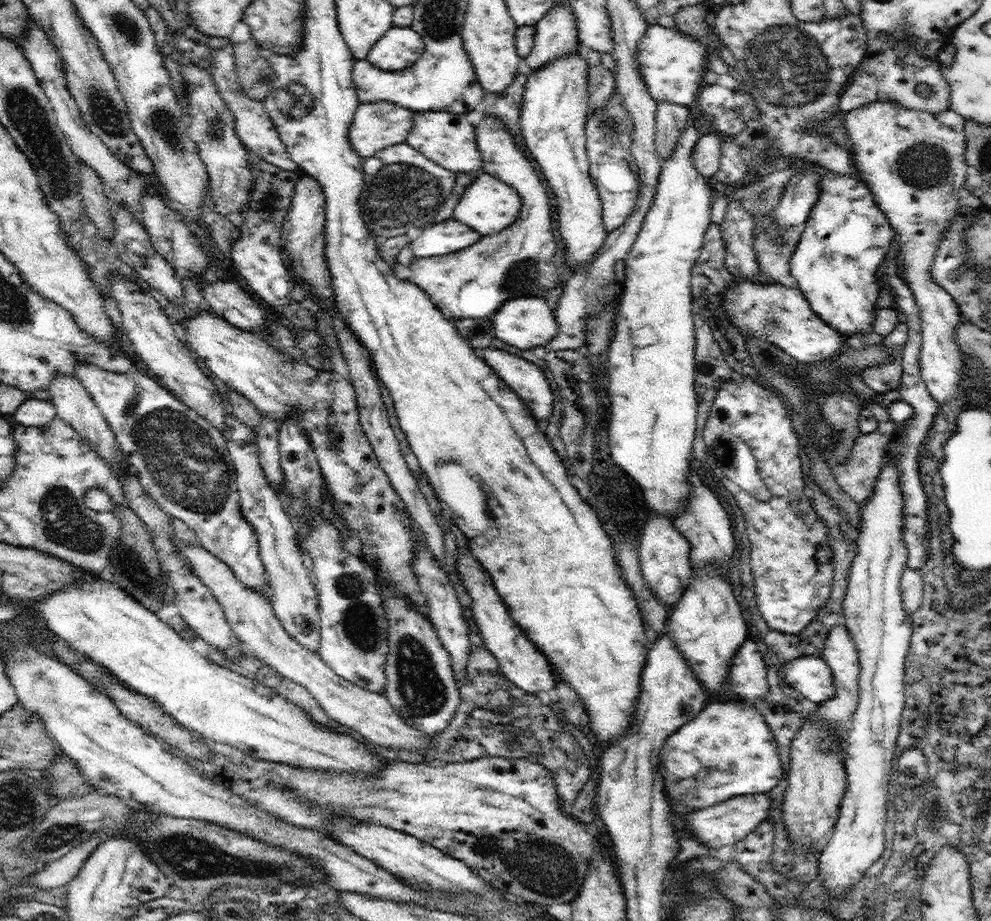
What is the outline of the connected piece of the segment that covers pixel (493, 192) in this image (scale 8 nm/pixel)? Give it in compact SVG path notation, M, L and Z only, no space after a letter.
M482 170L460 198L453 218L486 236L508 228L519 219L520 209L521 198L518 191Z

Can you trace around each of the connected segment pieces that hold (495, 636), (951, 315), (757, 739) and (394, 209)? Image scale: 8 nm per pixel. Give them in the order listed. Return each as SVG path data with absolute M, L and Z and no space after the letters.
M458 533L458 551L456 551L456 572L460 573L464 588L471 598L472 616L476 626L480 629L485 647L499 662L502 672L518 688L527 693L536 695L540 690L548 692L556 686L555 675L548 662L547 656L540 652L539 648L528 638L528 635L518 626L518 623L510 616L508 605L496 592L493 580L480 564L480 561L470 552L469 544L463 534Z
M879 100L871 102L864 107L849 111L844 116L844 128L850 139L851 151L856 174L872 191L876 204L887 216L892 228L897 231L896 237L900 258L904 264L902 278L910 287L916 307L920 311L921 324L921 349L919 352L919 366L923 381L932 398L939 402L940 406L956 394L956 388L962 380L964 356L954 336L956 327L962 321L962 317L956 305L956 301L936 284L931 277L931 268L939 244L949 231L951 220L959 215L958 200L964 194L959 194L961 188L966 187L966 176L969 172L969 164L966 162L966 135L965 118L953 112L951 109L938 113L928 113L904 109L893 100Z
M720 700L708 704L694 720L690 720L688 724L684 724L678 732L674 732L668 740L664 743L662 749L660 749L660 766L663 781L665 785L665 793L668 792L668 796L674 800L674 802L680 804L680 806L688 806L688 808L708 808L708 806L722 803L726 800L730 800L736 796L741 795L760 795L760 793L768 793L774 787L780 783L780 779L783 773L781 765L780 755L778 754L777 742L772 734L771 728L766 724L764 717L755 709L754 702L748 701L736 701L736 700Z
M400 143L363 159L364 184L360 192L360 216L376 237L402 236L410 226L432 222L455 186L456 174L441 167L409 144Z

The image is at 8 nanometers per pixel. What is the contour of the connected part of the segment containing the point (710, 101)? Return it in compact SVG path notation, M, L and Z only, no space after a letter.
M706 84L700 86L699 94L695 100L695 108L697 115L704 115L714 126L716 131L723 132L726 135L736 135L744 128L746 122L742 117L742 108L734 101L734 91L721 85Z

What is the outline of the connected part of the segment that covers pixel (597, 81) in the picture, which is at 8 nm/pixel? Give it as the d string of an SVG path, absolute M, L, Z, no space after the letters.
M580 44L579 53L588 63L588 90L589 90L589 113L594 110L604 109L606 102L615 93L615 73L604 68L600 62L601 53L586 45Z

